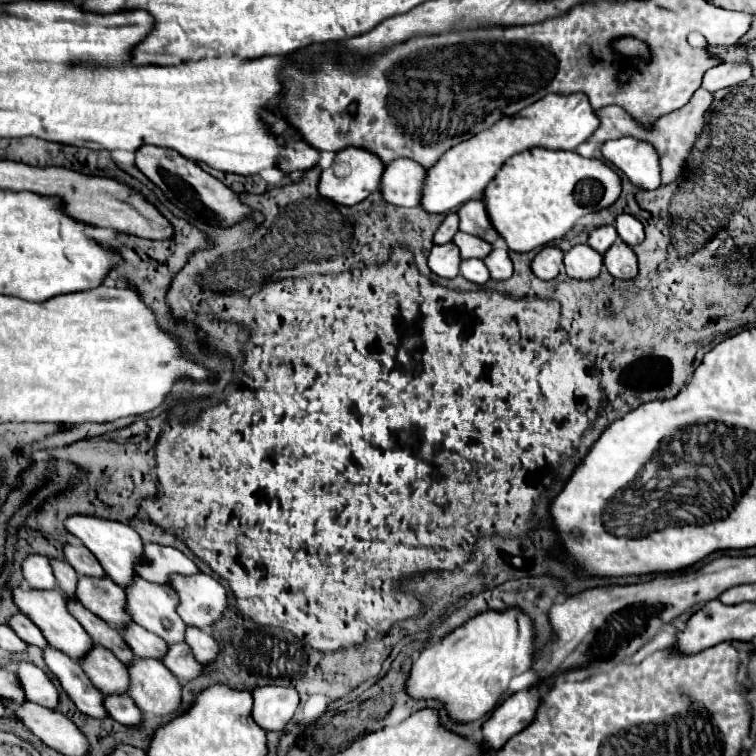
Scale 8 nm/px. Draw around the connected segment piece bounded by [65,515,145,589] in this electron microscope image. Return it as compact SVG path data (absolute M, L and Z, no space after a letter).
M73 515L65 521L65 527L69 533L73 533L75 537L79 537L85 547L99 559L101 567L105 569L105 573L123 589L131 587L135 583L135 579L139 579L137 573L137 565L145 563L143 557L143 541L137 535L137 531L133 531L129 525L117 523L117 521L105 521L105 519L97 519L97 517L83 517L83 515Z

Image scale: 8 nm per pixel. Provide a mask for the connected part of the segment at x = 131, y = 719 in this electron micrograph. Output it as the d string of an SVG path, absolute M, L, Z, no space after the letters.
M107 695L105 707L109 717L127 727L139 727L143 723L143 711L133 703L129 695Z

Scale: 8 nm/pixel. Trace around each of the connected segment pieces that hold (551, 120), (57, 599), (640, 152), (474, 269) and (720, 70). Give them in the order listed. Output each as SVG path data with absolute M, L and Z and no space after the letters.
M549 93L537 103L519 111L517 115L501 119L493 127L449 149L429 169L425 181L425 199L421 201L421 207L425 207L429 213L445 213L449 209L455 209L481 195L489 185L489 181L497 175L501 165L515 153L521 153L527 147L535 147L535 145L575 151L577 145L587 141L599 125L601 121L595 115L589 97L585 93L571 93L571 95Z
M17 587L17 589L13 589L13 597L15 597L15 603L19 605L21 613L25 613L43 631L45 639L49 641L49 645L53 649L65 653L75 663L81 663L85 659L85 655L89 655L89 651L93 649L93 639L81 627L81 623L69 613L67 601L59 589L57 591L33 591L33 589Z
M621 137L605 141L601 153L637 187L655 189L661 185L661 163L653 143L635 137Z
M465 259L461 263L461 275L477 285L485 285L491 277L489 277L489 269L485 265L483 259Z
M717 65L709 71L705 71L701 87L707 91L717 91L717 89L725 89L725 87L733 87L739 85L743 81L747 81L751 77L751 67L749 65Z

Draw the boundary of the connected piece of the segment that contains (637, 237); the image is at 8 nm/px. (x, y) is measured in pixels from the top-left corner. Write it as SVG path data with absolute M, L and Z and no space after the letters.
M619 215L615 219L615 229L619 231L619 237L629 245L629 247L635 247L639 245L643 239L645 239L645 233L643 233L643 225L641 221L637 221L633 215Z

